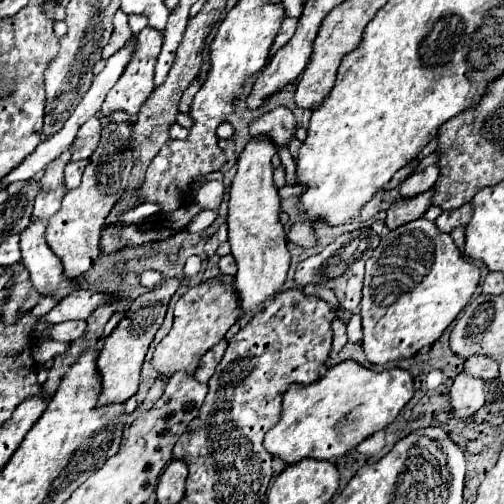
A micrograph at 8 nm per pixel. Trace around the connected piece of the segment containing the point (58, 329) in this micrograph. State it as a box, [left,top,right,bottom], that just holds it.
[50,320,84,342]

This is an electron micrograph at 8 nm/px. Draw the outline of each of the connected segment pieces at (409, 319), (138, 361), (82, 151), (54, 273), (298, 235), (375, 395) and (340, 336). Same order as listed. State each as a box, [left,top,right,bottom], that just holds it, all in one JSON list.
[[360,218,480,366],[98,278,182,406],[72,116,102,160],[20,220,76,300],[290,222,318,248],[264,360,414,464],[332,318,348,354]]

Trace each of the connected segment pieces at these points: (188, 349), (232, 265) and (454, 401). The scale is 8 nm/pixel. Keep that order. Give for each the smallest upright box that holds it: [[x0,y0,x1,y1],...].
[[154,278,242,376],[218,254,236,276],[450,374,486,420]]

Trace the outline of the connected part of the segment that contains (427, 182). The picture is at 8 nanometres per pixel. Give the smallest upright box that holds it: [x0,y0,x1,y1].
[398,164,438,198]

